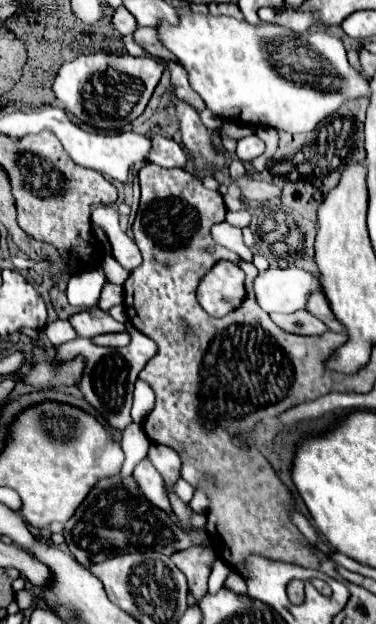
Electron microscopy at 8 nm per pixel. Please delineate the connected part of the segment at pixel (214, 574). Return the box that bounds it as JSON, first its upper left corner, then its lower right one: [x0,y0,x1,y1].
[208,558,232,594]

